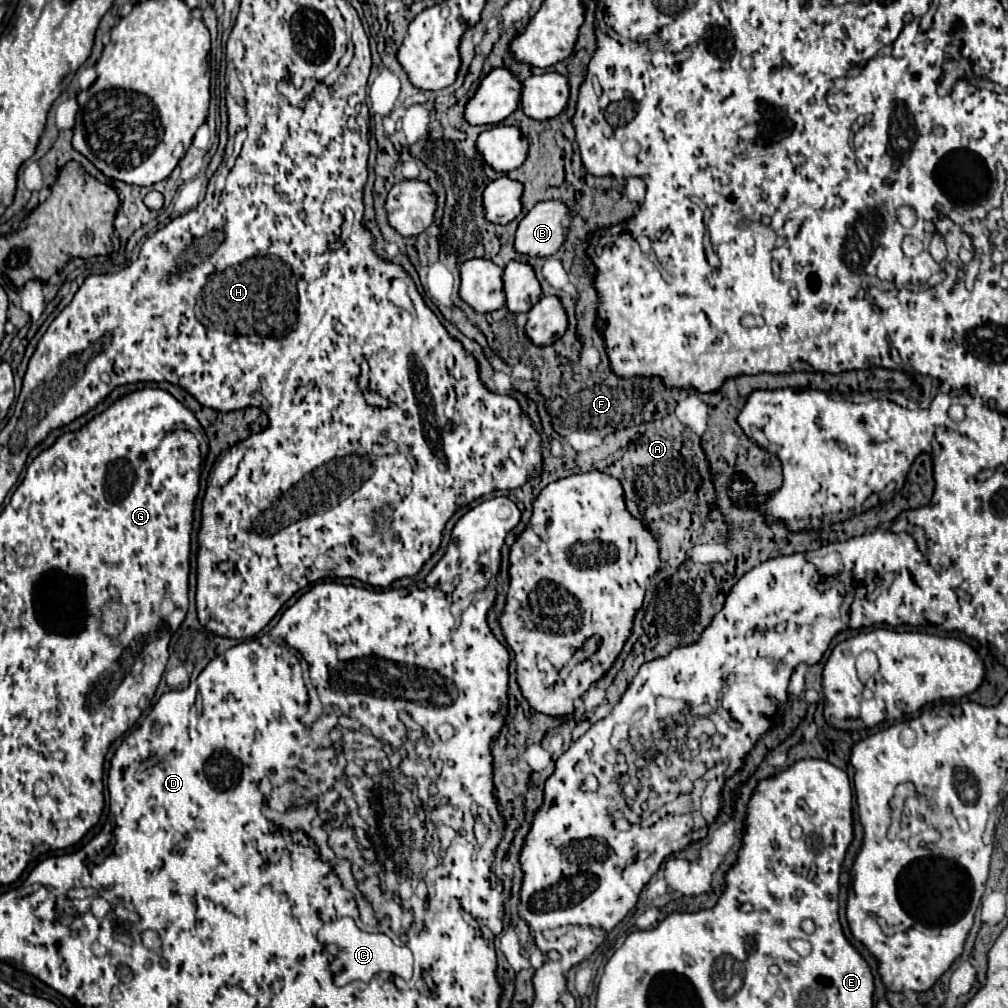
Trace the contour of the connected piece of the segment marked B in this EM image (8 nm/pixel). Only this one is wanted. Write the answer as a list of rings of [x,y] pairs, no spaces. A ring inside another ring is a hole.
[[[542,201],[518,223],[516,251],[530,257],[554,255],[568,237],[572,211],[564,201]]]

